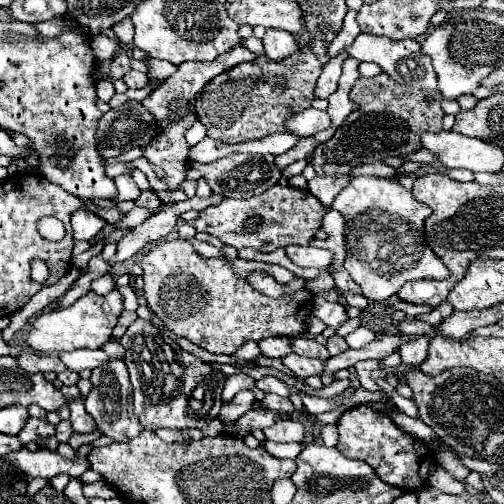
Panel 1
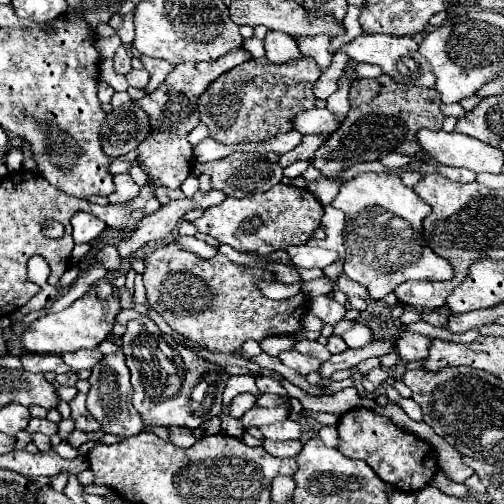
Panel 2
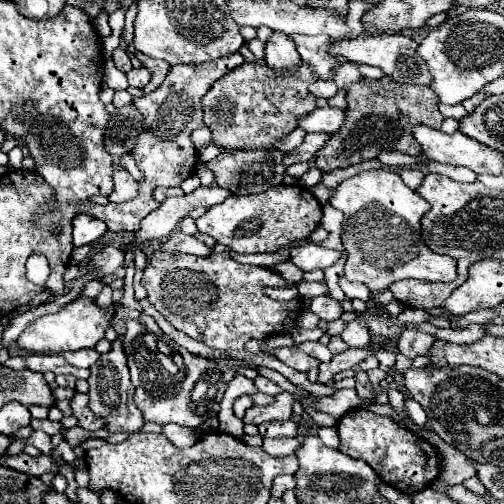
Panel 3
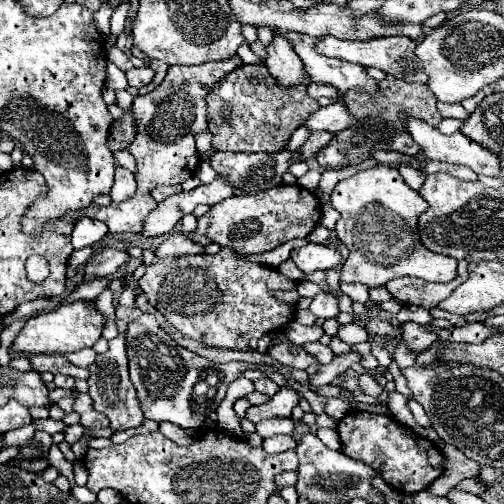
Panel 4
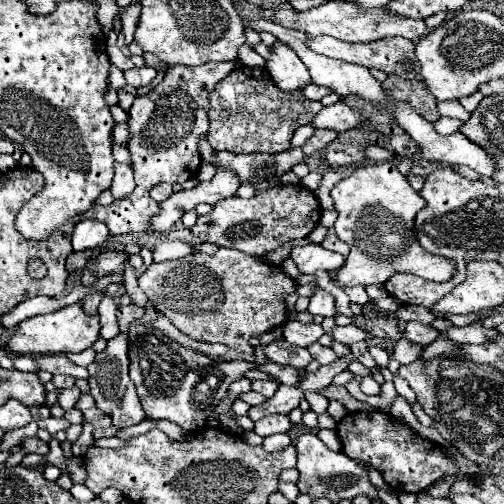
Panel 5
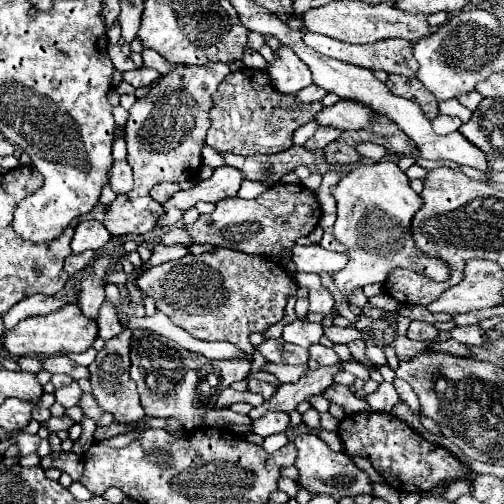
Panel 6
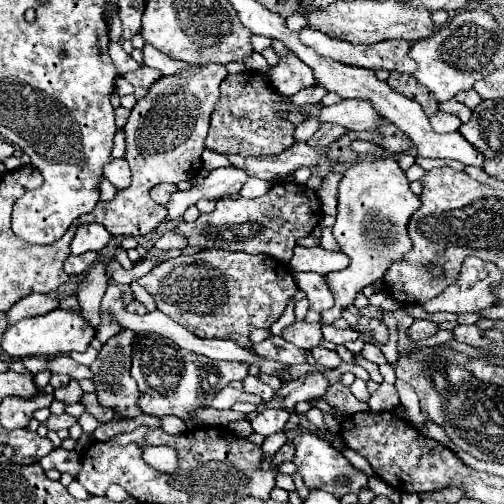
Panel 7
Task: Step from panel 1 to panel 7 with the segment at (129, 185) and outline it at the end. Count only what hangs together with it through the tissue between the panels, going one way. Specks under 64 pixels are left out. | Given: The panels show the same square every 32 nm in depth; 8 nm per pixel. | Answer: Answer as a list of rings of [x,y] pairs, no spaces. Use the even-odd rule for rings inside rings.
[[[114,158],[104,166],[104,178],[110,180],[116,188],[126,188],[130,184],[130,168],[124,158]]]

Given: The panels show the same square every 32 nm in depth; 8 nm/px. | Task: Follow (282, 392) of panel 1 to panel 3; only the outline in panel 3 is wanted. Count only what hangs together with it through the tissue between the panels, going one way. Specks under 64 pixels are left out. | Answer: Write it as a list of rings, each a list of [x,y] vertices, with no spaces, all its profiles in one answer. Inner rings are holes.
[[[258,376],[258,380],[256,380],[256,386],[258,386],[258,392],[270,394],[270,396],[274,396],[274,394],[282,392],[282,388],[280,388],[278,384],[274,384],[272,380],[268,380],[268,378],[264,378],[264,376]]]

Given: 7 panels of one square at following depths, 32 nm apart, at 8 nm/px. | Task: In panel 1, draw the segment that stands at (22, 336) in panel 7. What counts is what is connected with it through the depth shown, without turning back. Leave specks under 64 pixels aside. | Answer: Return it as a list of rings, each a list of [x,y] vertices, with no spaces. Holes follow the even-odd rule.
[[[112,290],[108,296],[98,296],[94,292],[88,292],[68,308],[40,314],[26,336],[26,344],[40,354],[60,354],[78,348],[100,348],[104,342],[110,340],[112,328],[116,326],[116,320],[122,310],[124,306],[118,290]]]

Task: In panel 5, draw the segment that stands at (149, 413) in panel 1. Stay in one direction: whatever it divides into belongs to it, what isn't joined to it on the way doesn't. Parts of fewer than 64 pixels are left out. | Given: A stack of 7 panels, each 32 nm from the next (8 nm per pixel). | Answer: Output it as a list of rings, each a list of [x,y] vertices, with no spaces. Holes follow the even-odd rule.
[[[142,324],[130,326],[128,332],[130,332],[128,342],[130,378],[138,388],[138,398],[146,412],[146,418],[152,420],[164,418],[176,422],[186,432],[202,428],[208,416],[216,410],[216,406],[224,398],[228,386],[234,380],[244,378],[244,374],[254,368],[254,364],[246,360],[214,362],[208,356],[182,348],[178,342],[172,342],[160,332],[150,330]]]

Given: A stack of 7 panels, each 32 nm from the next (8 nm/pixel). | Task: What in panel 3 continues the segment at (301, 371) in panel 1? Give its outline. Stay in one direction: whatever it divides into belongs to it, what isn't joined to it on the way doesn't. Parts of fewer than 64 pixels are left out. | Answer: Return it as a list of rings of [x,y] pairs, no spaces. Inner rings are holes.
[[[284,346],[284,348],[278,348],[278,350],[274,352],[274,356],[276,356],[280,362],[284,362],[286,366],[292,366],[292,368],[302,370],[302,372],[306,372],[308,368],[320,364],[316,358],[312,358],[312,356],[304,354],[304,352],[300,352],[298,346],[288,346],[288,348]]]

